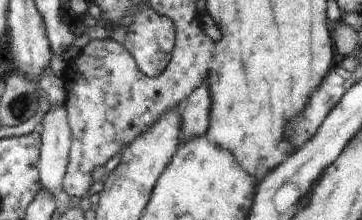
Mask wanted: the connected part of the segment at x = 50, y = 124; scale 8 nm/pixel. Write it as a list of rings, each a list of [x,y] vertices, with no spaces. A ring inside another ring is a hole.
[[[52,108],[44,117],[40,131],[43,136],[39,163],[42,184],[45,190],[62,199],[65,196],[65,178],[74,143],[69,108]]]

